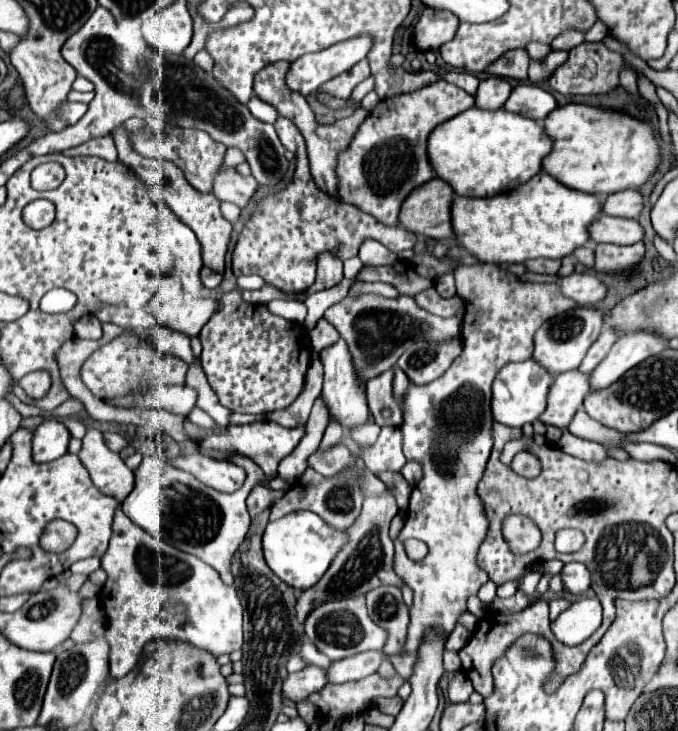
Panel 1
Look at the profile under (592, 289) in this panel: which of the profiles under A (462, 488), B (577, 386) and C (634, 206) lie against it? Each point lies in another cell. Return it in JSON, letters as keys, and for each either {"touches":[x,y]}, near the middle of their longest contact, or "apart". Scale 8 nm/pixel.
{"A":{"touches":[565,296]},"B":"apart","C":"apart"}

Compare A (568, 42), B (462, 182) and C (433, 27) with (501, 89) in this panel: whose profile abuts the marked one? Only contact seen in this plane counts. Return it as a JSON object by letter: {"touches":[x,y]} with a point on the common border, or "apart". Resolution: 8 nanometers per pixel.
{"A":"apart","B":{"touches":[487,109]},"C":"apart"}

